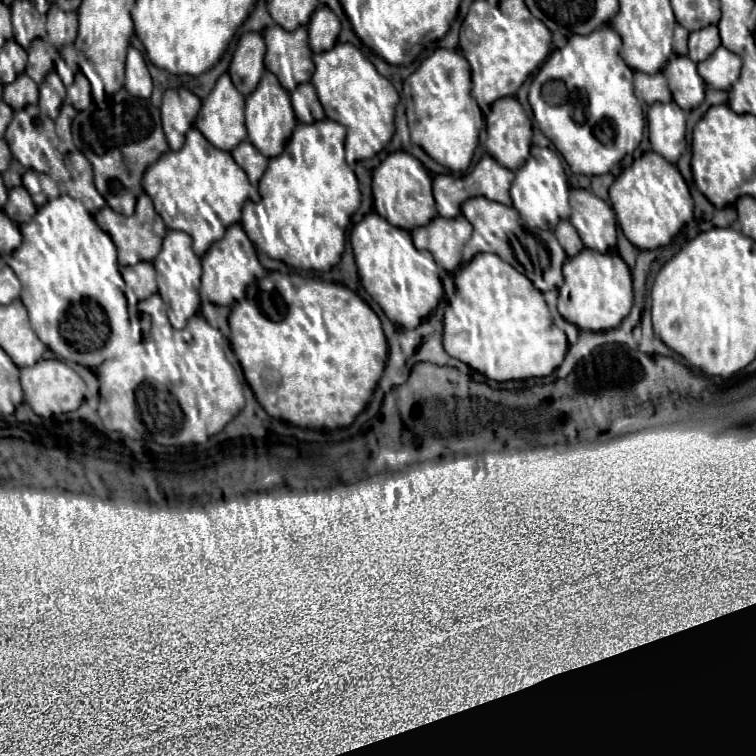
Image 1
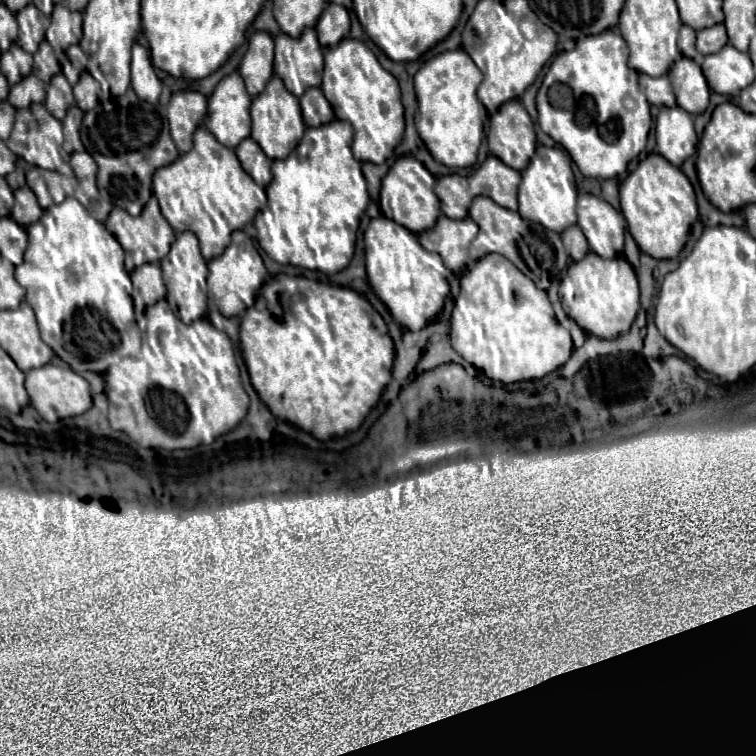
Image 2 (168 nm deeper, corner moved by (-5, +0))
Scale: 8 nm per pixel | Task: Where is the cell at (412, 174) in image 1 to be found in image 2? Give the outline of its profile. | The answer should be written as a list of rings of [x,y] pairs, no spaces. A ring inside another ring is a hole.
[[[414,156],[398,158],[382,180],[382,196],[388,198],[392,220],[402,224],[404,228],[410,228],[410,232],[414,234],[432,228],[440,216],[440,200],[434,194],[434,182],[436,178]]]

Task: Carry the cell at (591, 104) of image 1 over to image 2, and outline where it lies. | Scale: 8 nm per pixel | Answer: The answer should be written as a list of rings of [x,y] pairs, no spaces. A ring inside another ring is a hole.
[[[604,30],[596,36],[584,36],[576,42],[576,48],[570,52],[560,52],[554,62],[550,64],[542,86],[536,96],[536,106],[538,106],[538,124],[540,128],[554,138],[562,148],[568,150],[572,160],[576,162],[578,170],[586,178],[616,178],[622,176],[628,168],[628,162],[636,158],[644,148],[646,148],[646,138],[652,126],[652,116],[650,116],[650,104],[646,96],[638,88],[638,72],[630,70],[628,64],[628,52],[626,52],[626,42],[616,30]],[[556,82],[564,82],[572,88],[576,108],[574,110],[560,110],[548,104],[548,88]]]

